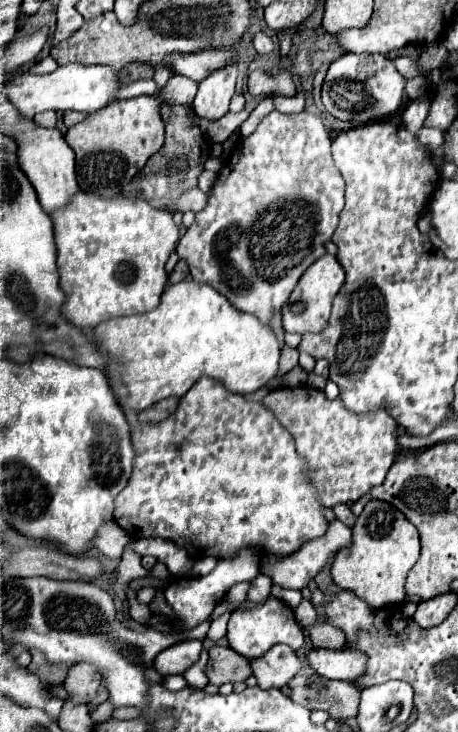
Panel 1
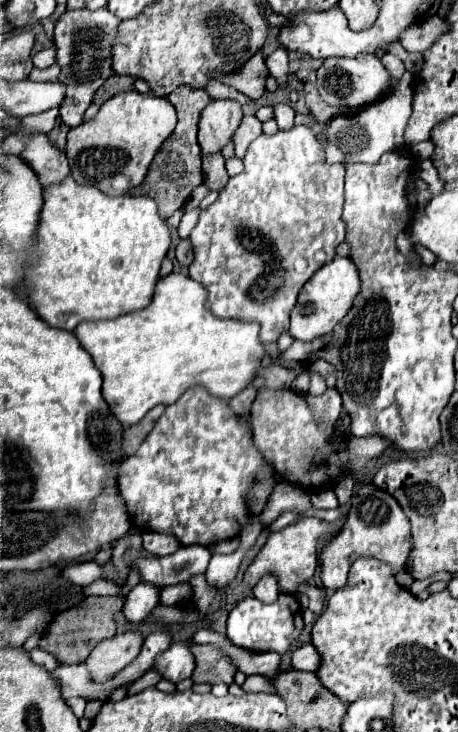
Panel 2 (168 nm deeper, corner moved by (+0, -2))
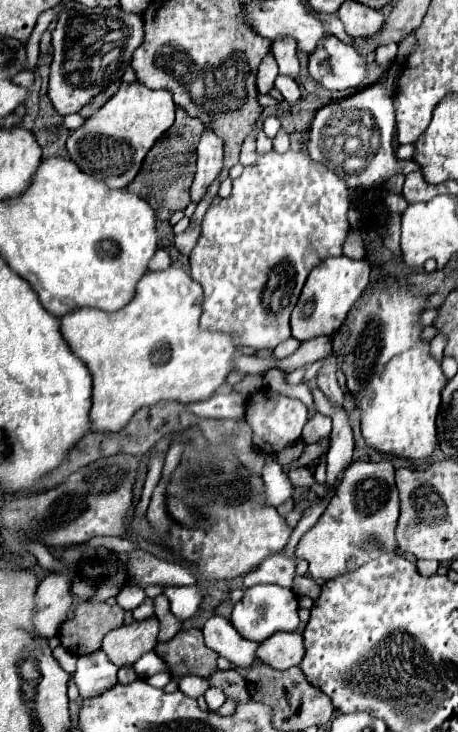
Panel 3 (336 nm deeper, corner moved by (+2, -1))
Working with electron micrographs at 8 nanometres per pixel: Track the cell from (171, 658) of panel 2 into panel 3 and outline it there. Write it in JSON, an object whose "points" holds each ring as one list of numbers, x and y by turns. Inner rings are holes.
{"points":[[184,675,184,677,178,677,176,681,178,681,178,689,182,693,186,693,188,697,194,697,194,699,200,697,210,687,208,679,202,679,202,677,188,677,188,675]]}

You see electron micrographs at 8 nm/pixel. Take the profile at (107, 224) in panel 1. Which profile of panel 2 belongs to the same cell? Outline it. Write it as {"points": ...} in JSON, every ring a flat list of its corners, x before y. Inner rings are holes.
{"points":[[66,176,60,182,50,184,48,188,44,188,44,206,40,210,40,222,36,228,36,246,32,250,30,256,30,264,24,266,24,284,28,286,28,302,34,306,34,310,40,314,40,318,44,322,48,322,50,326,62,328,62,330,72,330,78,326,78,322,84,320,106,320,106,318,118,318,122,314,146,308,152,300,152,292,154,286,158,282,158,272,160,272,160,264,166,256,170,248,170,230,166,226,166,222,158,216,158,208,156,202,148,196,108,196,104,192,100,192,98,188,92,186,84,186,84,184,76,184,76,180,72,176]]}

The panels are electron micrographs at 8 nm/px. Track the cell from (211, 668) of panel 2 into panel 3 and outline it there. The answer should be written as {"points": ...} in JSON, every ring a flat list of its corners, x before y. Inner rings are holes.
{"points":[[182,629,172,641,158,645,154,651,166,659,172,675,210,677,214,671,218,671,218,655,204,645,202,631,198,629]]}

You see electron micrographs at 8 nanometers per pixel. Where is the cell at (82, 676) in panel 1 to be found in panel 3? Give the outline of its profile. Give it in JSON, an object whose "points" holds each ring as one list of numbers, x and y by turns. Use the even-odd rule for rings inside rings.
{"points":[[146,619,146,621,134,621,132,625,122,625,114,631,110,631,102,641,102,651,108,655,108,659,116,667,130,667,134,665,146,651,152,651,156,645,158,635,158,619]]}

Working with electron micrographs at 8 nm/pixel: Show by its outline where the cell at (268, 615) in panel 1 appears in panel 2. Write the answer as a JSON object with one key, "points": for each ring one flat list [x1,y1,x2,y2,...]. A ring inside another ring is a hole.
{"points":[[280,594,276,602,272,604,264,604,260,600,256,600,254,596,248,596,244,600,240,600,230,616,228,616,228,638,232,640,232,644,248,648,252,652,278,652,278,654,286,654,294,640,300,636,302,632,302,608,296,600,294,594]]}

